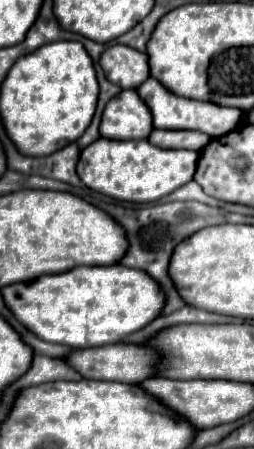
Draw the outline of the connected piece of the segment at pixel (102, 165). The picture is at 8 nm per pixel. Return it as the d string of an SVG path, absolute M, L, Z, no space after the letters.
M98 139L82 151L78 161L78 175L86 187L112 199L130 203L152 203L176 191L178 187L186 185L194 177L196 165L198 165L196 151L160 149L150 145L146 139L140 141Z

